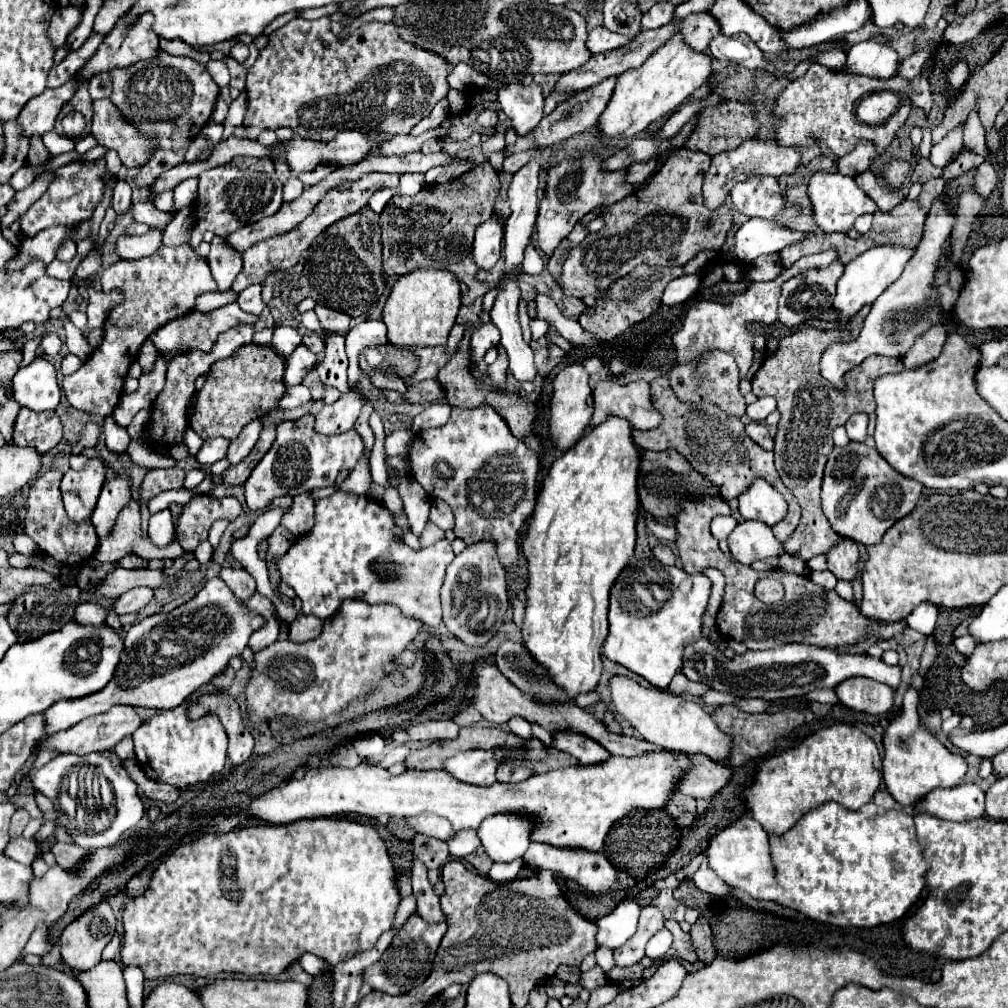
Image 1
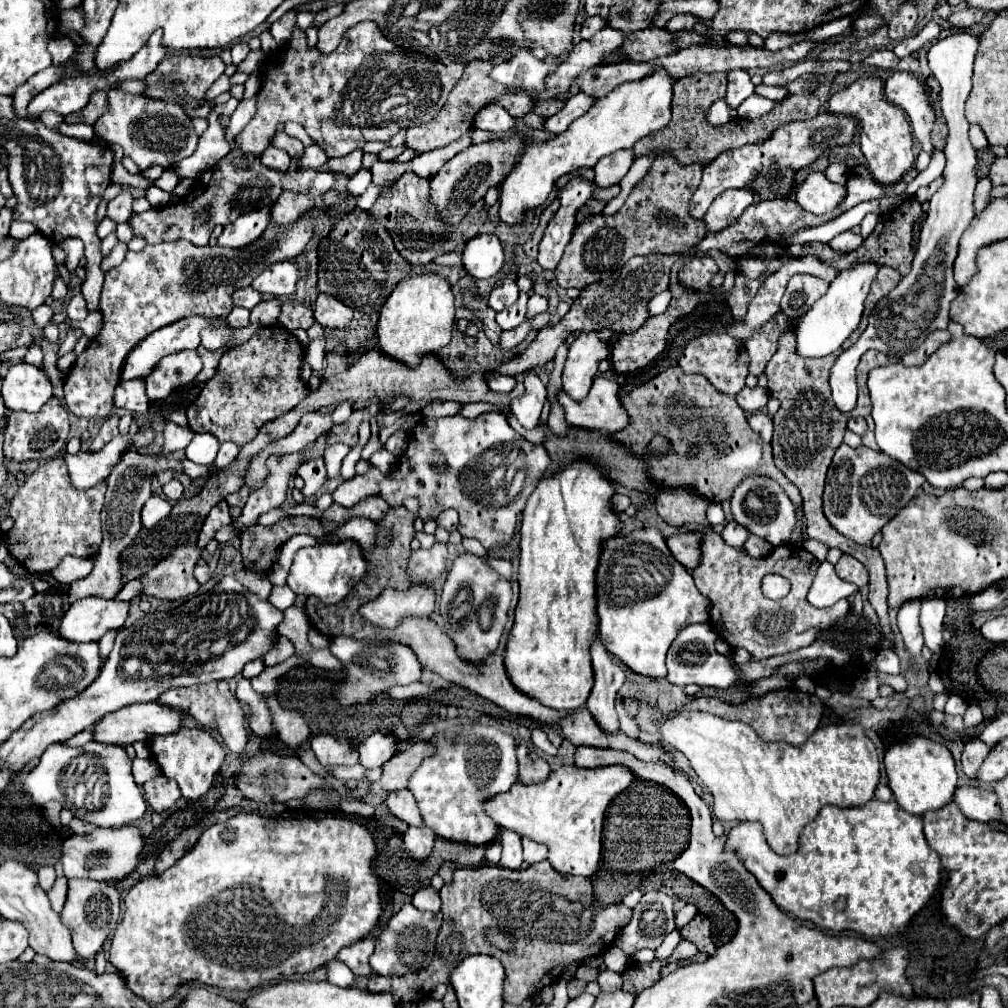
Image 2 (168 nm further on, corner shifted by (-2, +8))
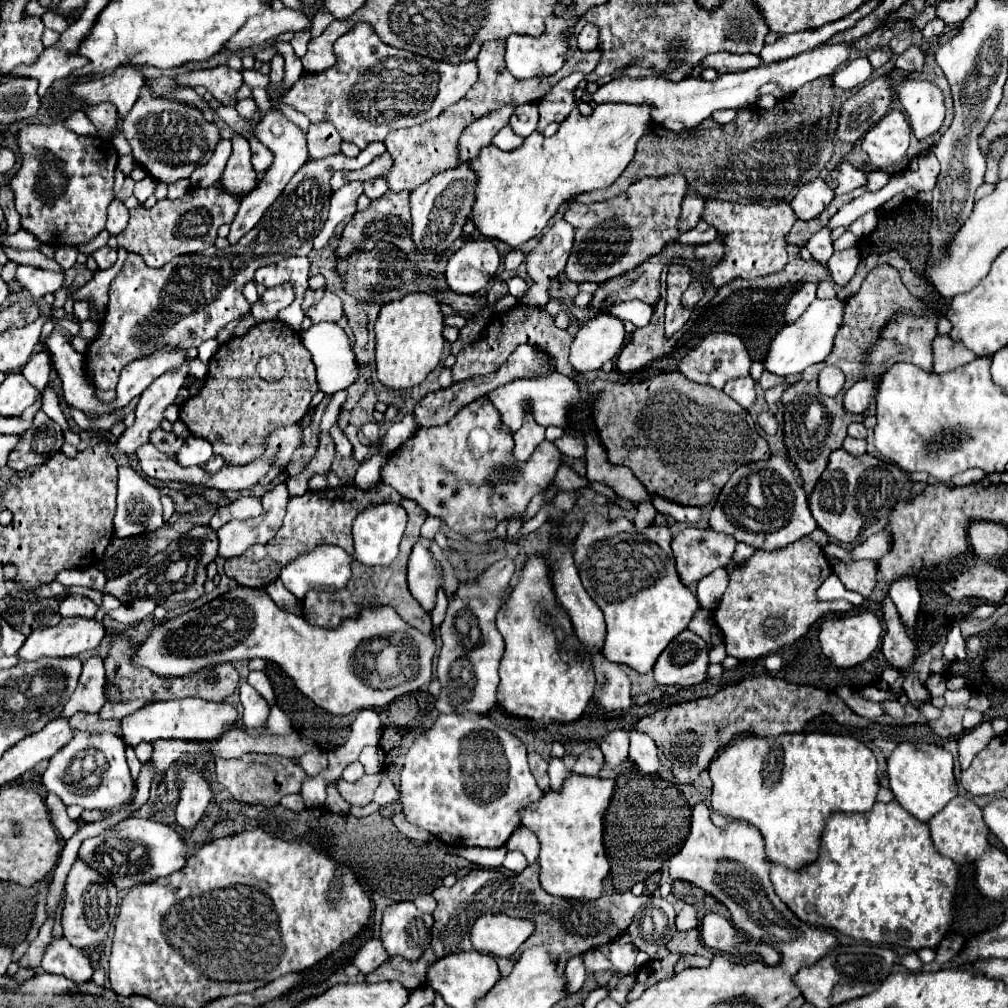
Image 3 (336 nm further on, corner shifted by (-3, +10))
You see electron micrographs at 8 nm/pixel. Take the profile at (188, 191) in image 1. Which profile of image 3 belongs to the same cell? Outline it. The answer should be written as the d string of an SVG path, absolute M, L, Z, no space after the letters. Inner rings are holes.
M103 246L103 248L95 250L91 256L97 260L99 270L105 270L105 268L109 268L117 260L117 250L115 248L109 248L109 246Z

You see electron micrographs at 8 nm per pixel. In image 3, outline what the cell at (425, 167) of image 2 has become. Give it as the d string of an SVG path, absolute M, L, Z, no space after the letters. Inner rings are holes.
M501 108L501 110L495 110L475 122L471 122L465 132L459 136L459 158L465 162L465 160L471 160L475 158L481 148L485 148L487 142L491 142L491 138L499 132L499 128L503 128L509 120L509 116L513 114L513 108Z

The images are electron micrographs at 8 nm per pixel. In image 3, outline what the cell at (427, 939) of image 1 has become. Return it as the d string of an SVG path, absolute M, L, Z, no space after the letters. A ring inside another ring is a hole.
M397 902L387 906L381 924L381 942L391 958L401 956L409 962L423 956L431 942L433 916L419 912L413 902Z

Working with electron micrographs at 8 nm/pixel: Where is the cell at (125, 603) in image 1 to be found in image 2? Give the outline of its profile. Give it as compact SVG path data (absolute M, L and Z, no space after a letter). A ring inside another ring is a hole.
M84 598L82 602L74 602L70 610L66 612L62 624L58 626L58 636L70 642L98 642L108 630L118 630L124 626L128 618L128 602L116 602L116 600L100 600L100 598Z

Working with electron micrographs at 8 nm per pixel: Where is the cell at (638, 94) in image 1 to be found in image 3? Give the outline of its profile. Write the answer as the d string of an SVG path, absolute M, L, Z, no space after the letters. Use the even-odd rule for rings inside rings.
M609 102L595 106L589 116L573 110L553 136L545 138L533 132L511 152L499 150L493 144L485 146L481 154L471 160L471 168L479 176L477 198L471 212L477 230L513 248L541 236L543 228L565 200L583 192L607 188L619 178L635 156L637 140L649 126L653 126L649 104L633 106Z

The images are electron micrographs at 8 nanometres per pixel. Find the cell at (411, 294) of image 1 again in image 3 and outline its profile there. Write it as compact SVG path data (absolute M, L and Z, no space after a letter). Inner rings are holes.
M425 292L405 294L401 300L385 304L375 322L377 340L377 378L391 390L407 390L427 378L427 374L439 366L443 354L443 328L445 314L441 302Z

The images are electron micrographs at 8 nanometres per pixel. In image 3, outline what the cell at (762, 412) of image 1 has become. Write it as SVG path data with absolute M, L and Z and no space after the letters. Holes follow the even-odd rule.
M745 376L745 378L737 378L737 380L731 380L725 384L723 392L727 396L731 396L735 402L739 402L743 408L749 408L755 404L757 400L757 394L755 394L755 380L751 376Z

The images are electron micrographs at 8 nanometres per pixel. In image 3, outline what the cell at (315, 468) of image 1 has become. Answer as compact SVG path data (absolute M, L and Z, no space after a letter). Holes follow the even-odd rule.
M277 484L273 490L261 496L263 514L247 520L231 520L217 530L219 536L219 556L235 558L255 544L267 544L275 538L281 528L285 508L289 502L289 492L285 484Z

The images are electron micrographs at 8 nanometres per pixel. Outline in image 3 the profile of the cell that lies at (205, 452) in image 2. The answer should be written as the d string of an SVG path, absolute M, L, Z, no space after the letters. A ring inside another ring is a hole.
M189 436L183 448L177 452L175 460L183 466L205 466L205 462L213 456L211 444L207 440L199 440L197 436Z

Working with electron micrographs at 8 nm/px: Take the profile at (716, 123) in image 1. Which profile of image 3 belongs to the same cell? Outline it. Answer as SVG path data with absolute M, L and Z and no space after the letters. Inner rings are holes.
M817 78L813 82L807 82L797 92L793 92L789 98L779 100L775 108L763 110L763 108L751 108L751 110L739 110L737 118L729 124L715 124L715 120L707 118L699 128L691 128L691 132L667 132L665 128L651 126L641 140L637 142L637 152L631 164L625 168L625 172L615 180L611 186L587 192L583 196L577 196L575 200L581 204L593 204L593 202L607 202L619 194L623 194L635 180L641 180L645 176L665 176L671 172L683 172L689 182L689 192L697 190L703 192L703 196L729 200L729 202L755 202L763 206L771 204L783 204L791 202L797 194L797 190L815 180L821 170L827 166L833 154L833 142L835 142L835 122L833 122L833 84L825 78Z

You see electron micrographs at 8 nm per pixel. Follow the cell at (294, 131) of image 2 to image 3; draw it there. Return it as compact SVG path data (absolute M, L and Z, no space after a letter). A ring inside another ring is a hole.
M321 122L321 124L311 124L307 132L307 146L309 146L309 156L311 158L325 158L331 154L339 152L341 146L341 136L335 130L331 122Z

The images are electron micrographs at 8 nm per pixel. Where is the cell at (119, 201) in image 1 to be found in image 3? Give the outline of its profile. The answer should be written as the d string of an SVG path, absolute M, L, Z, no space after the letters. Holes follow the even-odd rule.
M113 200L109 204L109 218L107 218L107 230L111 234L119 234L129 222L129 210L125 208L125 204L121 200Z

